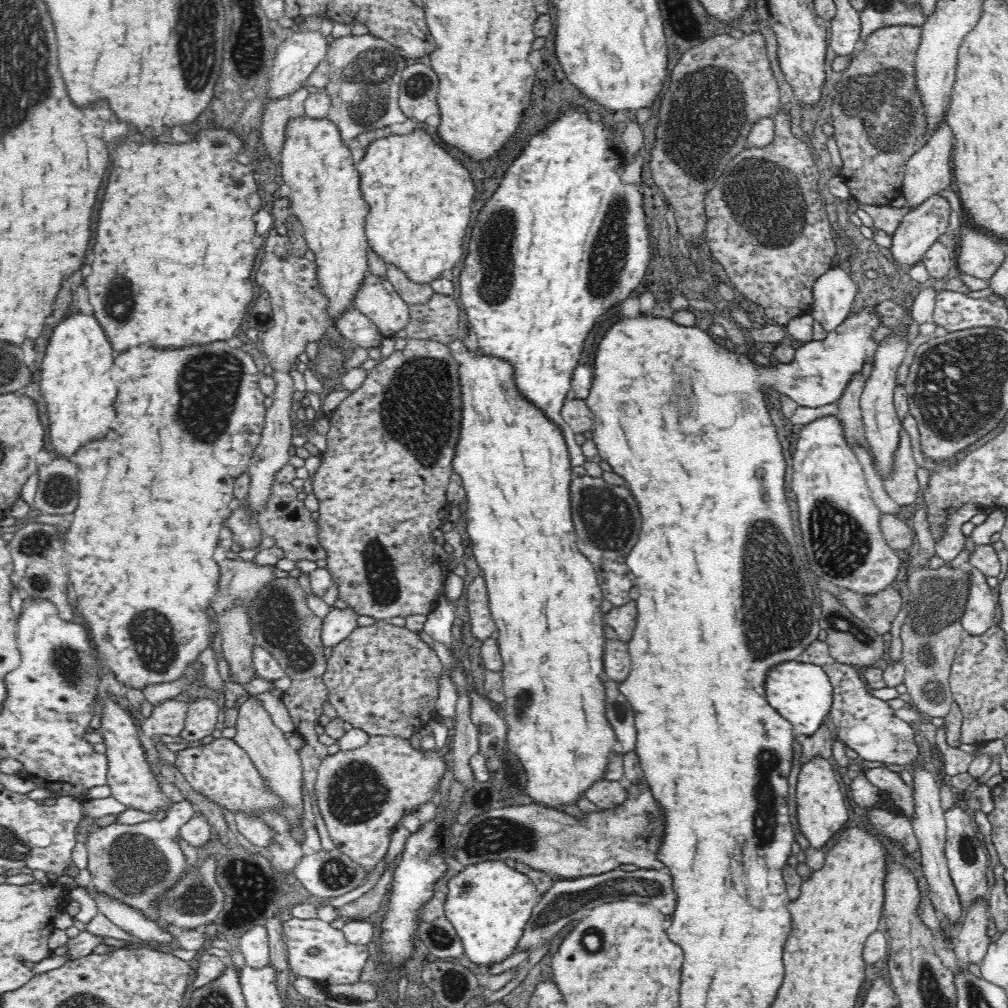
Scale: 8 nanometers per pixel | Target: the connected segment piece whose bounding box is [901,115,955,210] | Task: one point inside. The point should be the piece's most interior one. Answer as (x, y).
(929, 171)

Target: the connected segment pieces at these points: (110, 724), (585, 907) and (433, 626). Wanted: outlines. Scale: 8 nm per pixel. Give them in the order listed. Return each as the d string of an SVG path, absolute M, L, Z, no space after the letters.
M107 694L97 699L97 705L103 706L101 714L101 735L106 745L108 759L107 785L110 787L112 798L116 798L126 808L141 810L142 812L160 812L168 810L172 803L168 796L160 789L156 776L150 770L150 764L146 759L146 752L140 743L136 725L132 717L128 715L112 697Z
M666 866L660 870L637 869L630 872L616 868L601 875L556 880L546 894L542 894L541 891L538 903L533 908L529 923L524 927L524 932L522 932L514 952L524 949L531 950L540 940L549 942L564 926L574 920L584 918L589 910L608 901L624 899L650 904L665 915L672 915L676 908L678 893L674 891L674 885L670 880L670 871Z
M446 594L436 602L434 610L427 614L427 620L423 627L423 632L428 634L434 640L442 642L444 646L450 649L452 644L452 626L455 622L454 604L449 603Z

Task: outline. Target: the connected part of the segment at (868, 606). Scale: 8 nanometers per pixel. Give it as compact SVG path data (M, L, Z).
M842 587L834 590L840 605L850 609L868 628L878 635L891 632L892 622L896 620L902 608L902 598L896 590L888 588L874 596L859 594Z

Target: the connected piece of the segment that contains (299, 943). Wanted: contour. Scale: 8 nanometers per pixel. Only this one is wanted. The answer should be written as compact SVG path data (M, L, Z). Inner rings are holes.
M289 917L283 921L283 939L288 951L288 964L294 975L306 976L320 988L338 986L338 984L356 984L360 982L362 968L368 962L368 946L352 944L346 940L342 930L334 928L320 918Z

